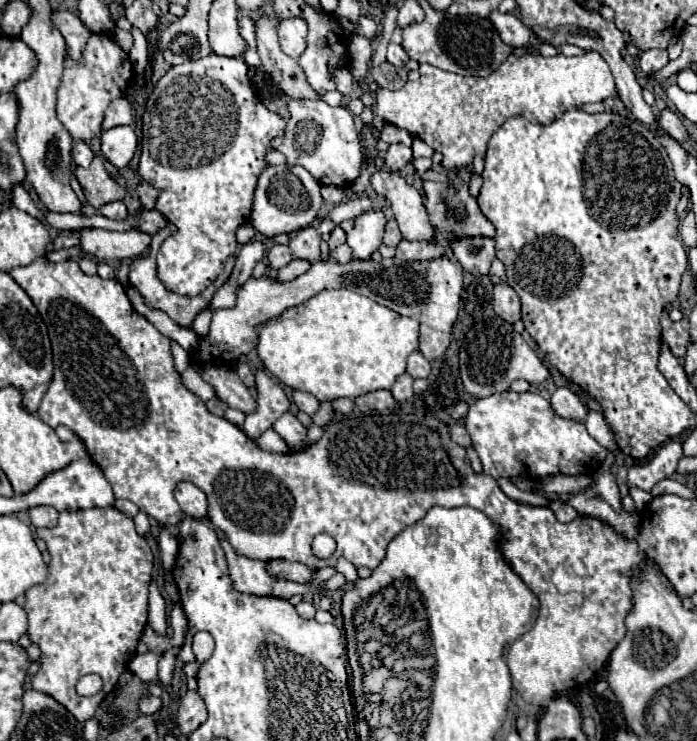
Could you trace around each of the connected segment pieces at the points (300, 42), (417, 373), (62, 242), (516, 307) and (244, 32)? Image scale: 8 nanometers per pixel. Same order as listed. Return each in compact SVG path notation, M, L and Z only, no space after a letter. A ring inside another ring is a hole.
M289 18L281 20L277 26L281 48L287 56L299 58L307 48L307 22L303 18Z
M413 352L407 360L407 374L411 378L427 378L431 374L431 364L421 352Z
M71 232L71 234L67 234L67 236L57 236L55 240L53 240L53 246L55 246L55 250L61 250L61 248L73 248L73 246L77 246L79 244L79 234L77 232Z
M497 284L493 288L493 310L505 322L513 324L521 318L521 304L517 292L509 284Z
M241 16L239 18L239 34L243 36L243 40L255 48L255 34L253 34L253 20L249 16Z

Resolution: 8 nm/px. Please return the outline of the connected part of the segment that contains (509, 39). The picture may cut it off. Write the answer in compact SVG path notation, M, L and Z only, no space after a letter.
M493 10L493 14L489 16L489 20L493 22L493 26L497 26L501 40L513 48L527 48L527 46L535 46L541 40L535 36L533 30L529 30L517 16L513 14L501 14L497 10Z

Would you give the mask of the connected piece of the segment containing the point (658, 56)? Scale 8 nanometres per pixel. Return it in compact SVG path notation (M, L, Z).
M645 50L645 52L639 56L639 68L641 68L645 74L653 74L653 72L661 70L667 62L669 62L667 50Z

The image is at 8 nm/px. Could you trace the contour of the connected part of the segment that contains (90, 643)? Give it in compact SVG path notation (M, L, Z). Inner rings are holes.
M91 508L77 512L61 512L53 528L37 528L37 536L47 542L51 562L49 576L43 584L25 592L25 612L29 616L31 642L41 648L41 670L33 676L31 686L49 694L63 704L79 722L89 720L101 700L117 686L117 678L127 670L129 660L135 656L137 642L147 624L147 592L153 572L153 552L143 536L135 532L135 524L117 508ZM85 674L99 674L103 678L103 692L83 698L75 692L75 684Z

